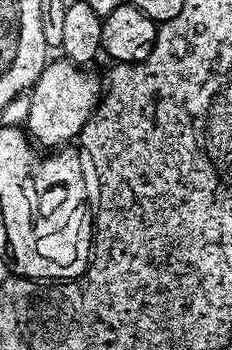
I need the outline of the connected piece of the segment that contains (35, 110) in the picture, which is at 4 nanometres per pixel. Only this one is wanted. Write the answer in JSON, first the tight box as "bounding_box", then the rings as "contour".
{"bounding_box":[26,58,102,150],"contour":[[[52,58],[32,85],[26,131],[41,149],[56,150],[71,145],[84,129],[84,123],[92,117],[102,99],[102,80],[87,71],[90,71],[87,67],[77,66],[71,60]]]}

